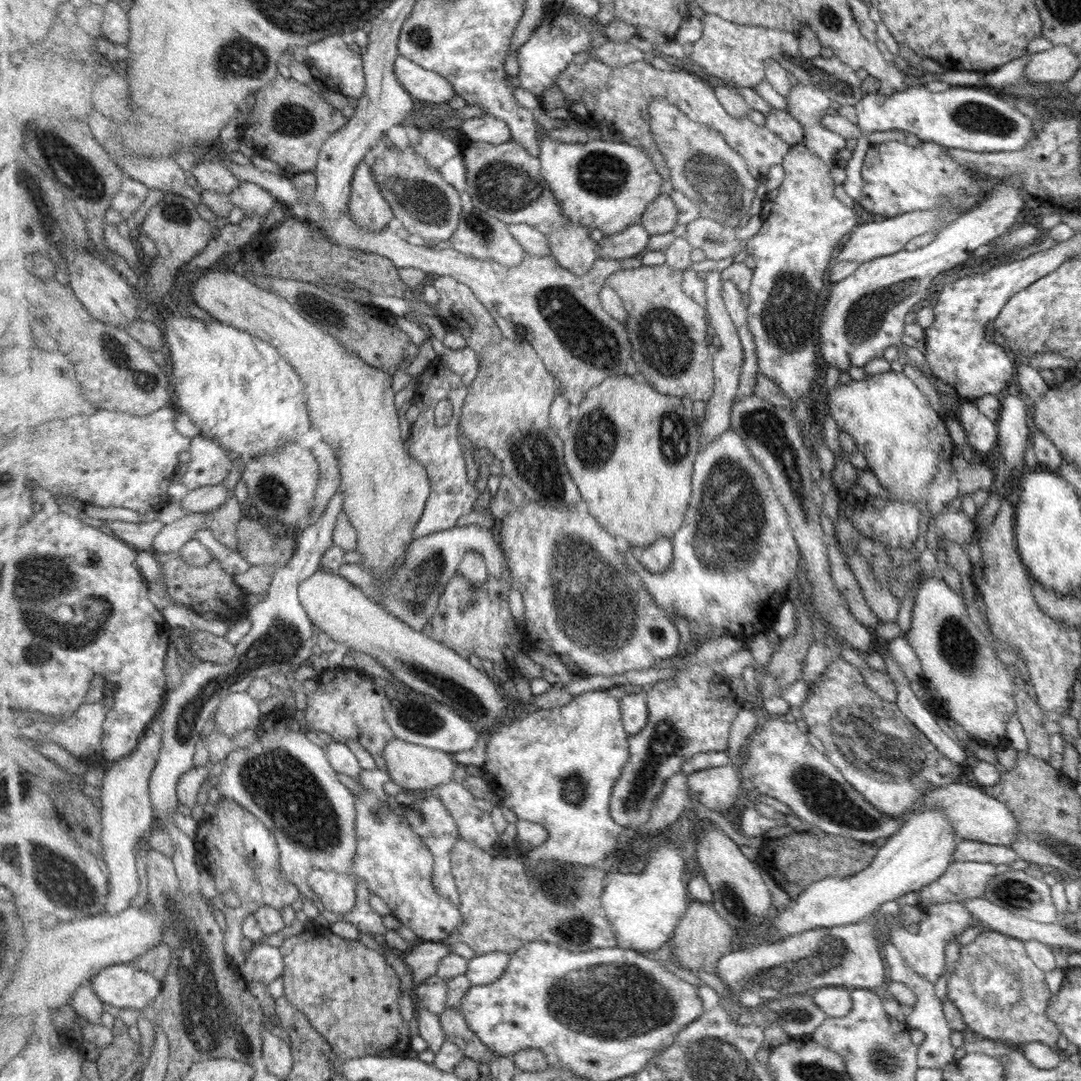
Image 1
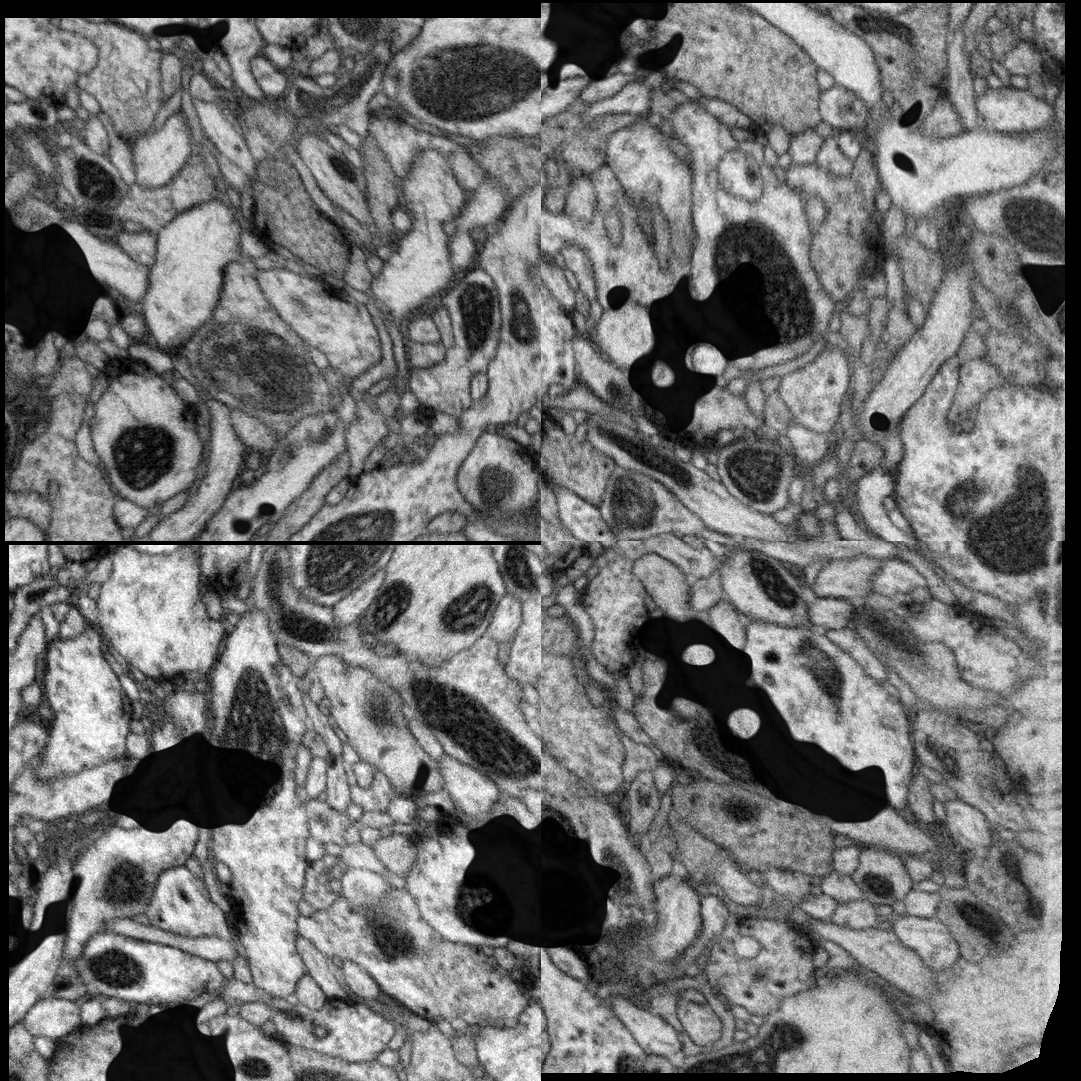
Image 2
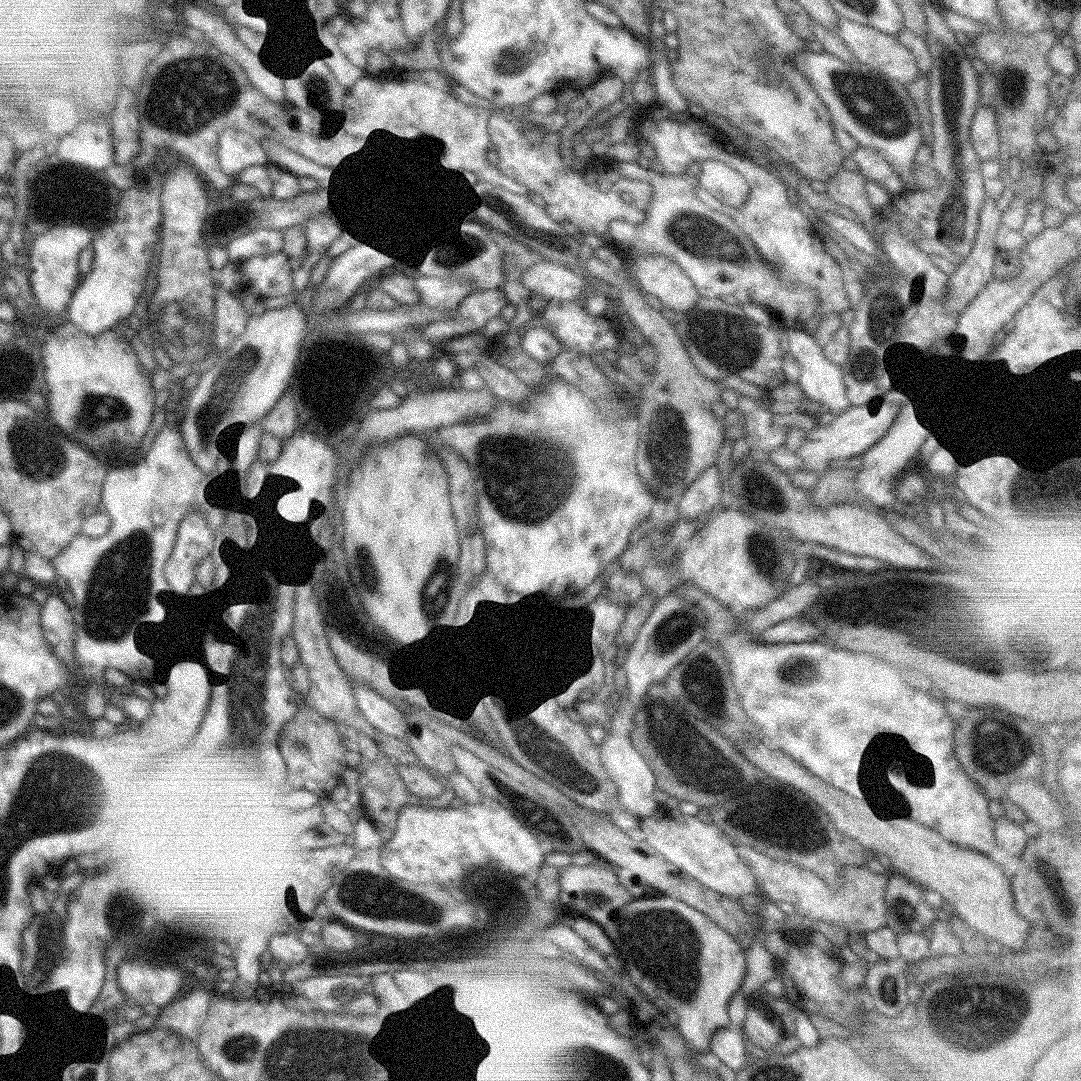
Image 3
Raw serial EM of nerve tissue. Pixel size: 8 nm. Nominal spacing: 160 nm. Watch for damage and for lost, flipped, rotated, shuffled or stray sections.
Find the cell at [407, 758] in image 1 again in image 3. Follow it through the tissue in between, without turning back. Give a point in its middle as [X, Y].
[661, 276]

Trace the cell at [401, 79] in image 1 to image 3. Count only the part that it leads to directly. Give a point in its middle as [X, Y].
[729, 1047]

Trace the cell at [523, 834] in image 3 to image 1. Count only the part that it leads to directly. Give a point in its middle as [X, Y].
[608, 187]

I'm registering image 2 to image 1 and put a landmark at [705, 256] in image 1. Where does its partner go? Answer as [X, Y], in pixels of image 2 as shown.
[357, 808]

